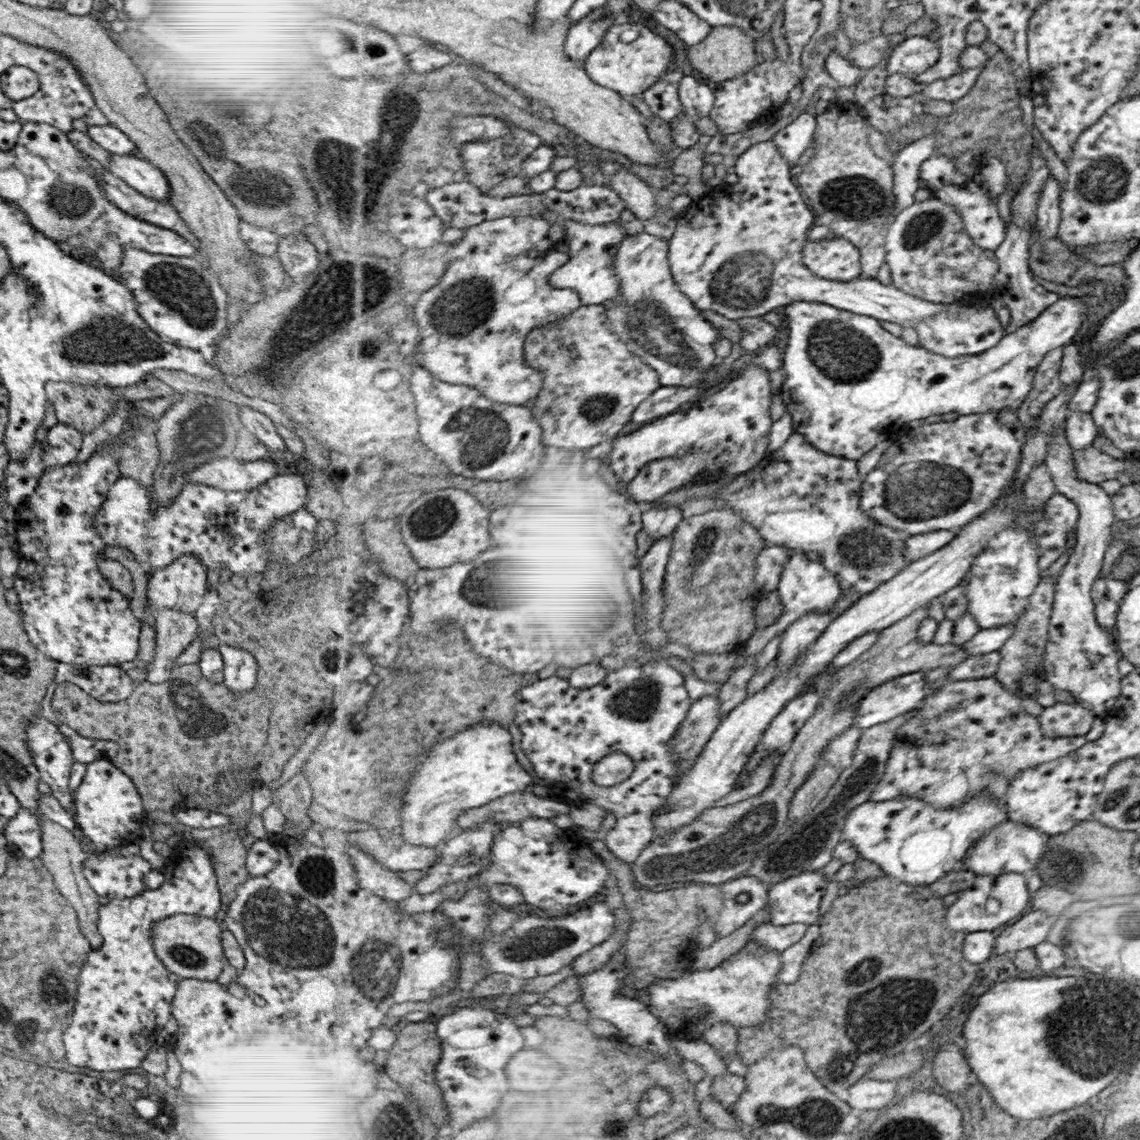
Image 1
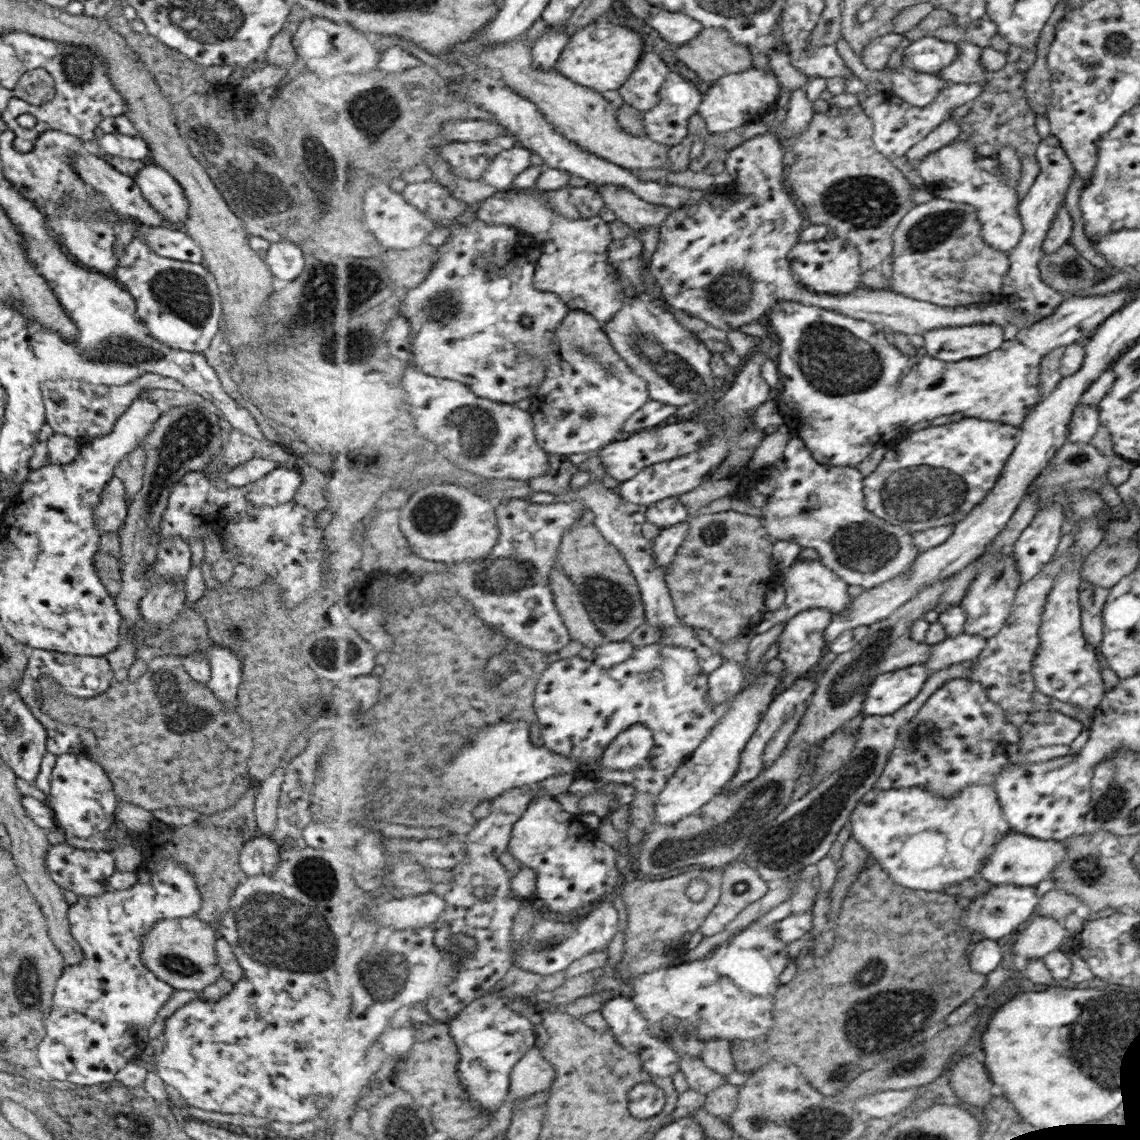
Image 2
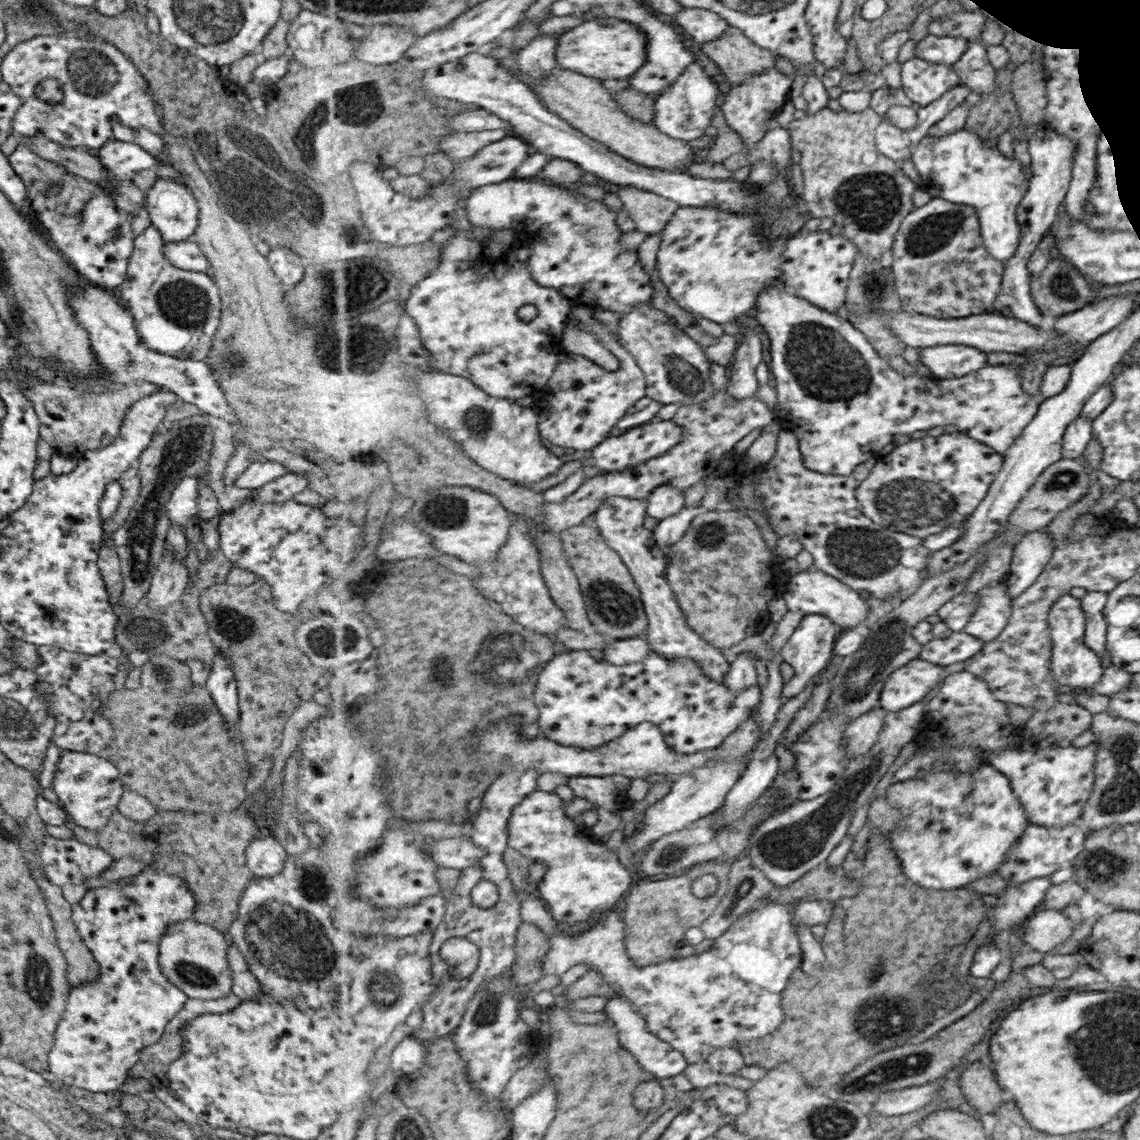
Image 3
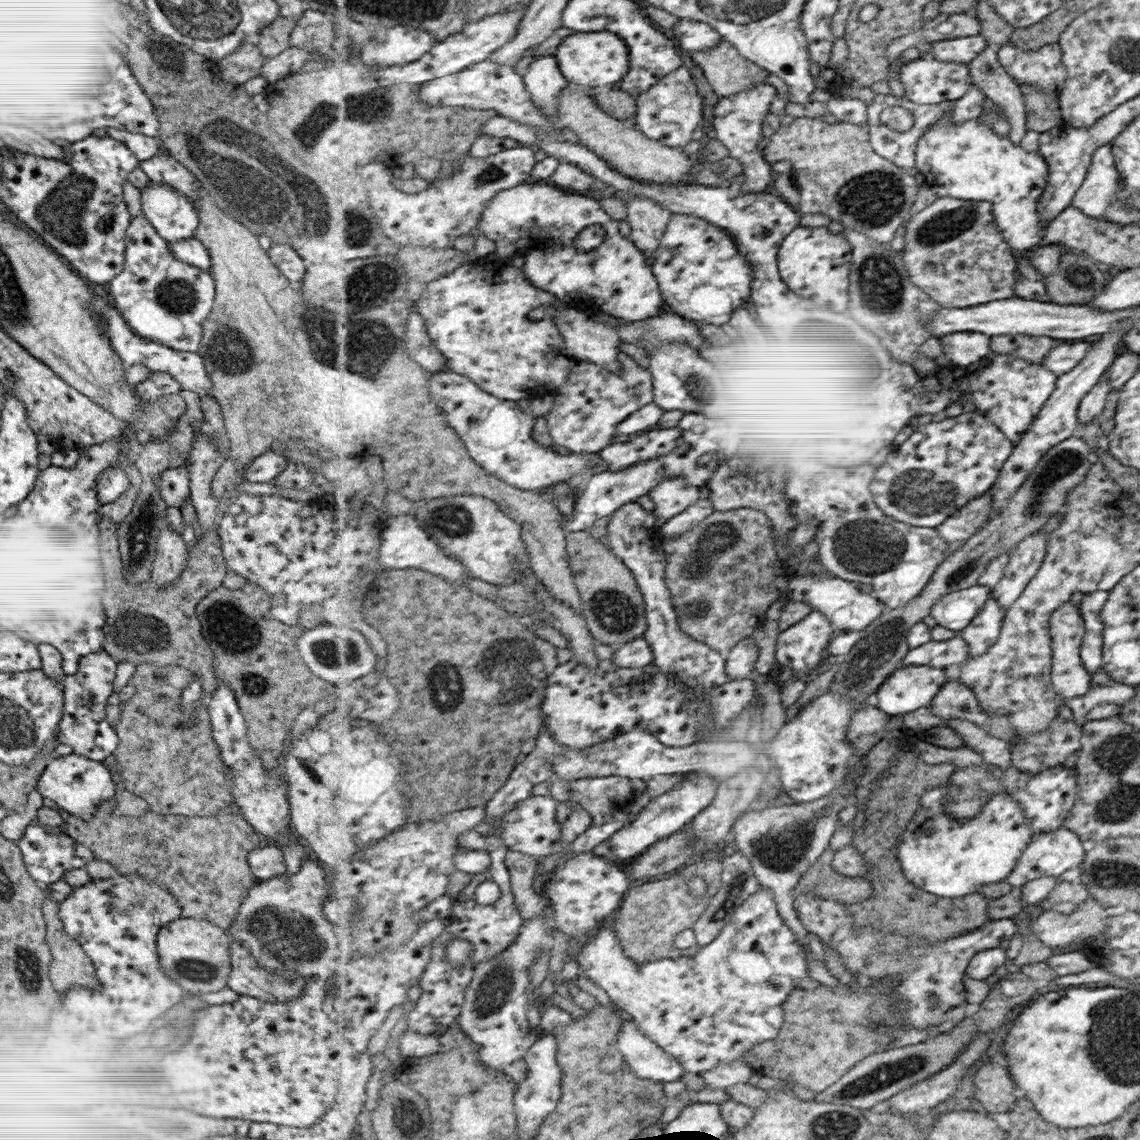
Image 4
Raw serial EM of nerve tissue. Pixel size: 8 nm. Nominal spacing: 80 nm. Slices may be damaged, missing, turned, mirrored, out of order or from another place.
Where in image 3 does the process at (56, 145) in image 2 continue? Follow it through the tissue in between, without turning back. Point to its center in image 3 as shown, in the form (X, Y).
(27, 166)

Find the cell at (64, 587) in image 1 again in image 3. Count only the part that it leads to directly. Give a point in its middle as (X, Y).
(41, 574)

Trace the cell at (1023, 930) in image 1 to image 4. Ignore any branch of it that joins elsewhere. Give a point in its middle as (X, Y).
(1052, 928)

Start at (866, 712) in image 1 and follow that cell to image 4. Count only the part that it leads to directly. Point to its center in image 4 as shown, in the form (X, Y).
(912, 687)

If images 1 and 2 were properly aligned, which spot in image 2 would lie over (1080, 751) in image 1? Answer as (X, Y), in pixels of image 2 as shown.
(1067, 758)

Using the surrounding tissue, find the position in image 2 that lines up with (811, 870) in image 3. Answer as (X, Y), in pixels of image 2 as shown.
(803, 873)

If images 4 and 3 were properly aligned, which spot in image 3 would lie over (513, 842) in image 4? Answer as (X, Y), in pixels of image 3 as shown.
(512, 838)

